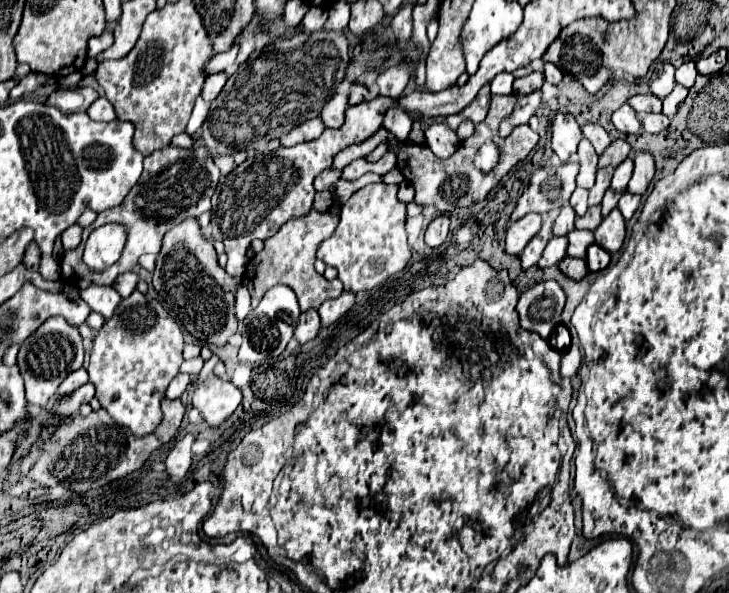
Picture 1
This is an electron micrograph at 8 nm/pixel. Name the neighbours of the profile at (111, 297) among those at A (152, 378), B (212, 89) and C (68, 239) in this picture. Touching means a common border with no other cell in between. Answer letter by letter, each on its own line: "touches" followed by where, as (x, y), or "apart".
A: touches (114, 311)
B: apart
C: apart

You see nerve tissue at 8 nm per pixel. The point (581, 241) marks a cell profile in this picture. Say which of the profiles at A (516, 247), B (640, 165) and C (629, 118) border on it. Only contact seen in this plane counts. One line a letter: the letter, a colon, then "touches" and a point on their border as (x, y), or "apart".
A: apart
B: apart
C: apart

